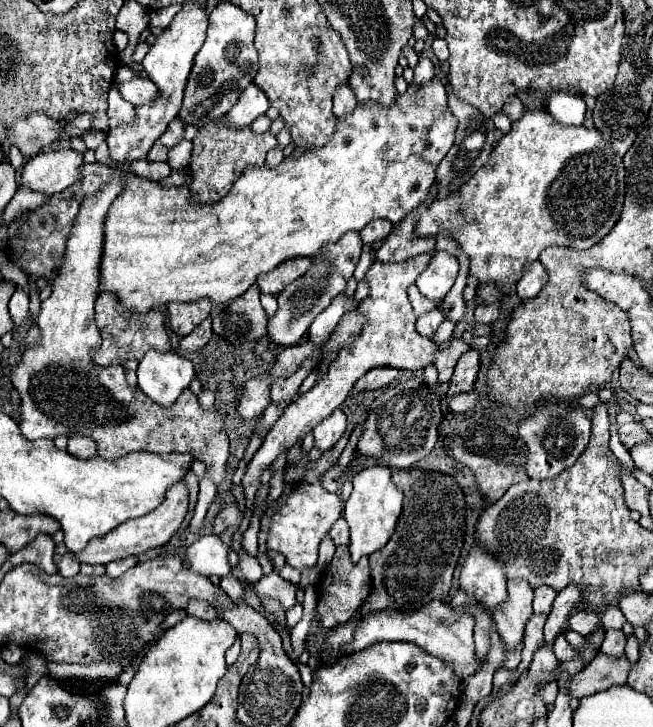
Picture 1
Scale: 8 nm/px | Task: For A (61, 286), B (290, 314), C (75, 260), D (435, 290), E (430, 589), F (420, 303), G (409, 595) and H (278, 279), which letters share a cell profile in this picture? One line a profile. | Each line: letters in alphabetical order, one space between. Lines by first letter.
A C
B
D
E G
F
H

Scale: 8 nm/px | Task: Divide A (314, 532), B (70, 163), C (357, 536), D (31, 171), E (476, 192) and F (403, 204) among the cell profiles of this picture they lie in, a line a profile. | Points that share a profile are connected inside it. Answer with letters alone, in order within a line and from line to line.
A
B D
C
E
F

